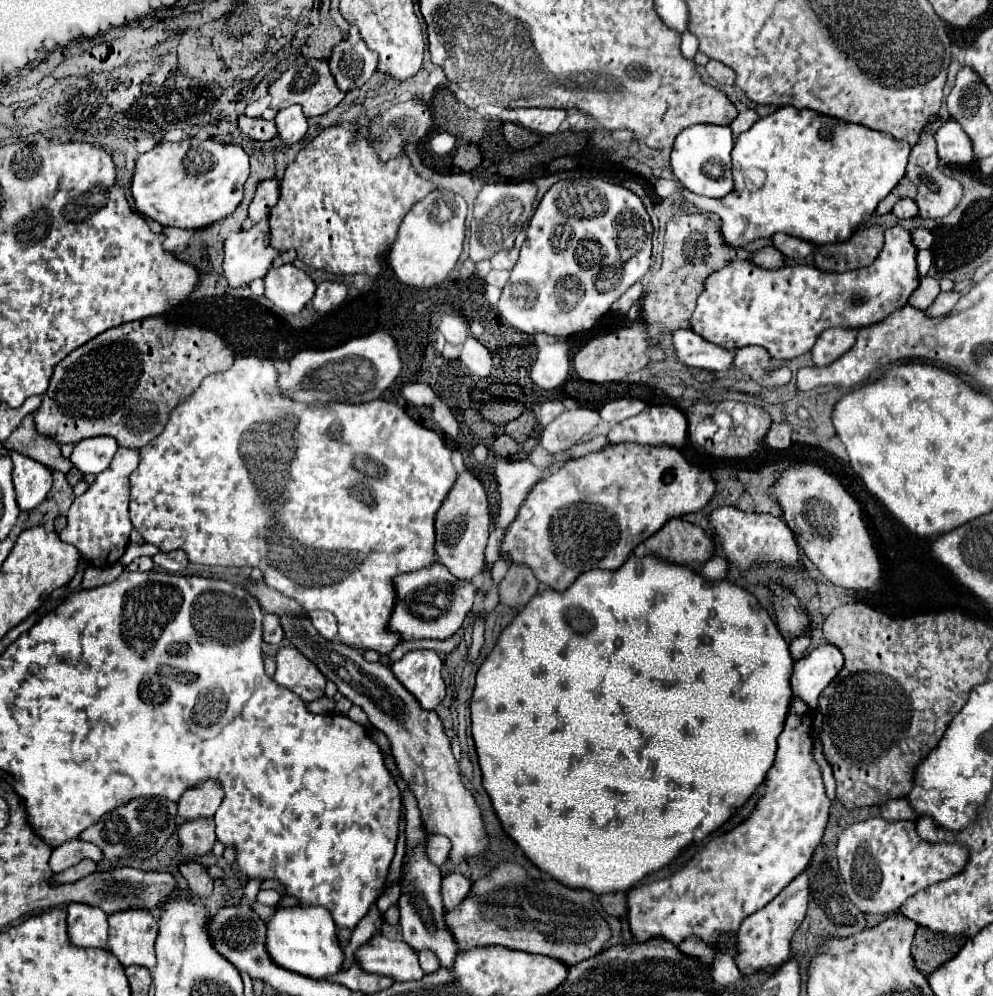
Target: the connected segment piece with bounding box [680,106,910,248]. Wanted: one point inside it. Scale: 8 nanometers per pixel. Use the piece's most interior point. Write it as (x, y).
(796, 171)

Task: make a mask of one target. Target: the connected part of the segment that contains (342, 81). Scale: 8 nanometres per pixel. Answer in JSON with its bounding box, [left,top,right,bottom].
[330,40,378,92]

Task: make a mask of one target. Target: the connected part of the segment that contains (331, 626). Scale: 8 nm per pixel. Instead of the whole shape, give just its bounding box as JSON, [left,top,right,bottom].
[308,610,338,640]

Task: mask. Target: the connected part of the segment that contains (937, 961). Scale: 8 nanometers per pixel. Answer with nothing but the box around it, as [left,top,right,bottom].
[914,928,964,976]

